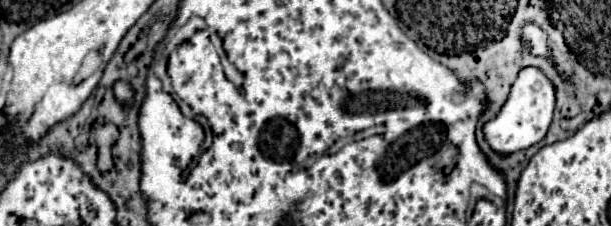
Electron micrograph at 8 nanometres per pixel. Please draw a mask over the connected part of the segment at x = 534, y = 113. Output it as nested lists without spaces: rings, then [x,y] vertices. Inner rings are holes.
[[[535,66],[523,68],[517,74],[511,94],[509,94],[505,106],[501,108],[501,112],[497,114],[497,118],[489,120],[483,128],[489,146],[499,154],[511,154],[511,152],[533,146],[535,142],[539,142],[547,134],[551,118],[553,118],[553,108],[555,108],[553,82]]]

